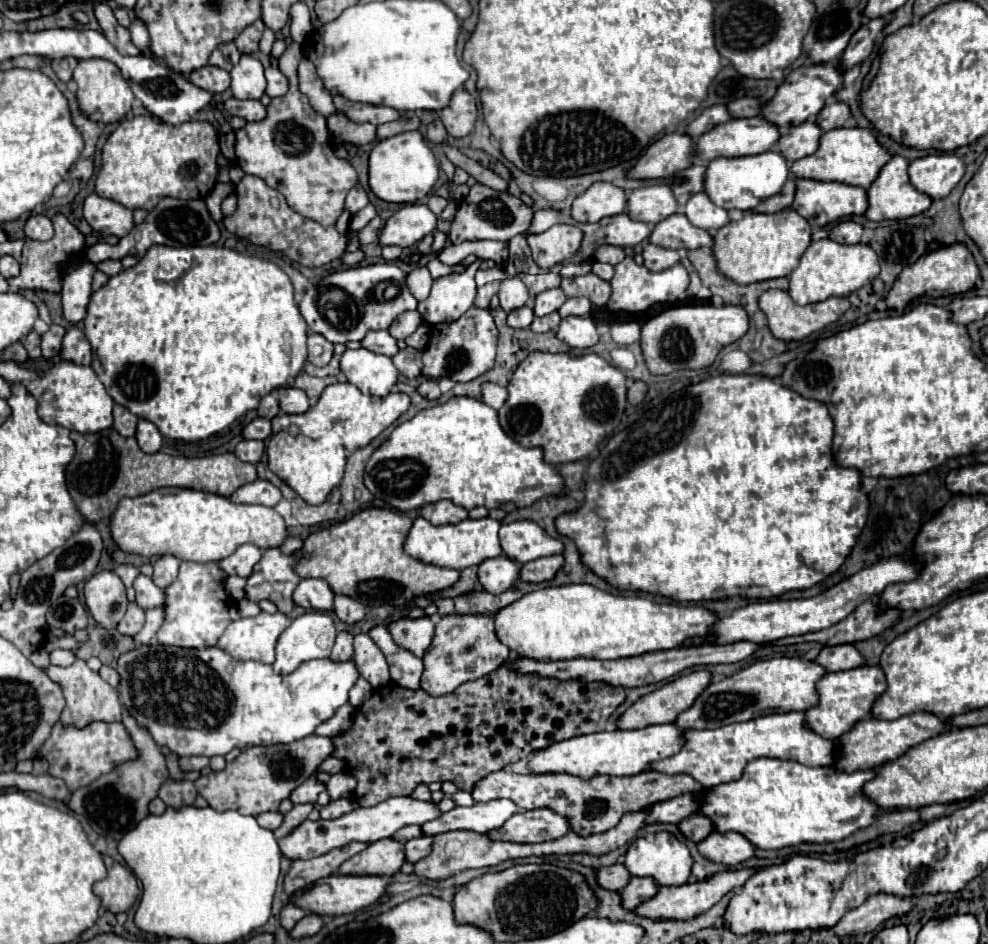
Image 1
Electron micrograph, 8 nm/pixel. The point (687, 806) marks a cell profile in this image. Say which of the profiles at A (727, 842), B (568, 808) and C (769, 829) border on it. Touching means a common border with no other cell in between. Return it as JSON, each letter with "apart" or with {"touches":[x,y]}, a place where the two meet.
{"A":"apart","B":{"touches":[671,798]},"C":{"touches":[697,802]}}

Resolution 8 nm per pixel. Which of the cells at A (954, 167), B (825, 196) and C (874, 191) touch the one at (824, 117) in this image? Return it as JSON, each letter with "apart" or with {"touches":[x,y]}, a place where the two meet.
{"A":"apart","B":"apart","C":"apart"}

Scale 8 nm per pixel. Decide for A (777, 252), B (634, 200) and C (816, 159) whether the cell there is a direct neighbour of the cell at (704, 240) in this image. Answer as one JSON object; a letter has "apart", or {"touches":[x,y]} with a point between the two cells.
{"A":{"touches":[712,240]},"B":{"touches":[665,217]},"C":"apart"}

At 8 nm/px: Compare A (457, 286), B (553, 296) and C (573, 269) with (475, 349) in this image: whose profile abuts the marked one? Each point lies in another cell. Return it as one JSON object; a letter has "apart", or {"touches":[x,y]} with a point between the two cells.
{"A":{"touches":[453,319]},"B":"apart","C":"apart"}

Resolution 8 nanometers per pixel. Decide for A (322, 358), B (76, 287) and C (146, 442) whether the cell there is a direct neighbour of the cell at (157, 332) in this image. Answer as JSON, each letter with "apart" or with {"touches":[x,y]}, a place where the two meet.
{"A":{"touches":[306,346]},"B":{"touches":[87,307]},"C":{"touches":[155,426]}}

